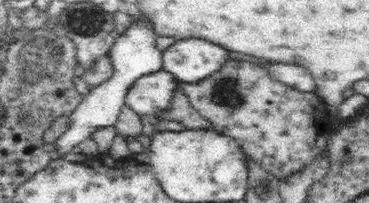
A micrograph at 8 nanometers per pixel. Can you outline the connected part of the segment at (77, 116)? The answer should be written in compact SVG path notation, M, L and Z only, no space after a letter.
M133 22L128 29L116 38L115 46L109 50L109 57L113 61L114 71L112 77L99 86L89 88L87 95L82 97L79 106L70 114L71 128L66 130L56 140L54 156L62 158L71 150L81 144L83 140L91 138L92 133L97 128L114 126L117 122L119 113L123 106L126 105L128 89L139 78L155 71L160 71L163 66L163 51L161 52L155 45L155 33L148 24L142 22Z

